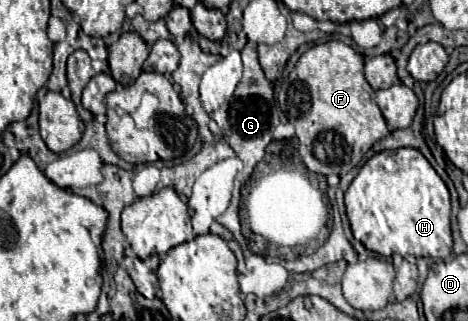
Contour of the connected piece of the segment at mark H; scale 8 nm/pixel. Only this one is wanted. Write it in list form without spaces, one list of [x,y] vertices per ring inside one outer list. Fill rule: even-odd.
[[[416,148],[374,154],[352,180],[344,202],[354,238],[384,258],[392,254],[448,258],[452,254],[448,188]]]

